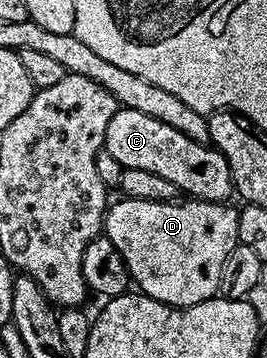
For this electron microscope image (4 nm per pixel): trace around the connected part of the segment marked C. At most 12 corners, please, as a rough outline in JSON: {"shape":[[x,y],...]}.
{"shape":[[119,108],[105,146],[196,201],[231,200],[228,159]]}

